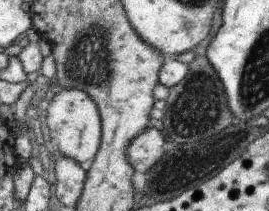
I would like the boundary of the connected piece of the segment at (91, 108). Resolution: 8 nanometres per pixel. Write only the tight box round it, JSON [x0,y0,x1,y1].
[46,88,100,164]

